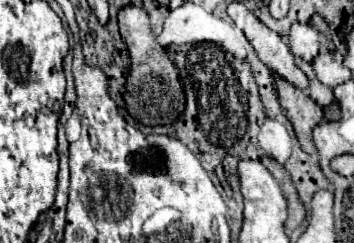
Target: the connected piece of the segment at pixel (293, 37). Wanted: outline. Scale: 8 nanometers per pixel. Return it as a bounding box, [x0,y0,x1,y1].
[288,22,320,62]

